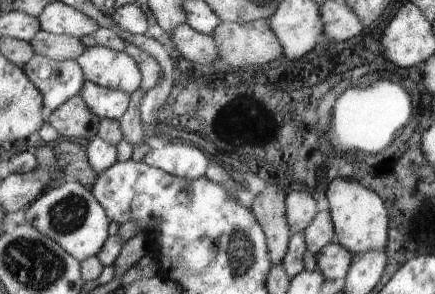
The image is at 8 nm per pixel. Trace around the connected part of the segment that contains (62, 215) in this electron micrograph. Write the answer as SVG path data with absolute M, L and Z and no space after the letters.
M64 182L58 188L42 193L25 209L25 220L31 222L79 262L97 256L110 236L111 222L104 207L92 196L91 190L79 182Z

